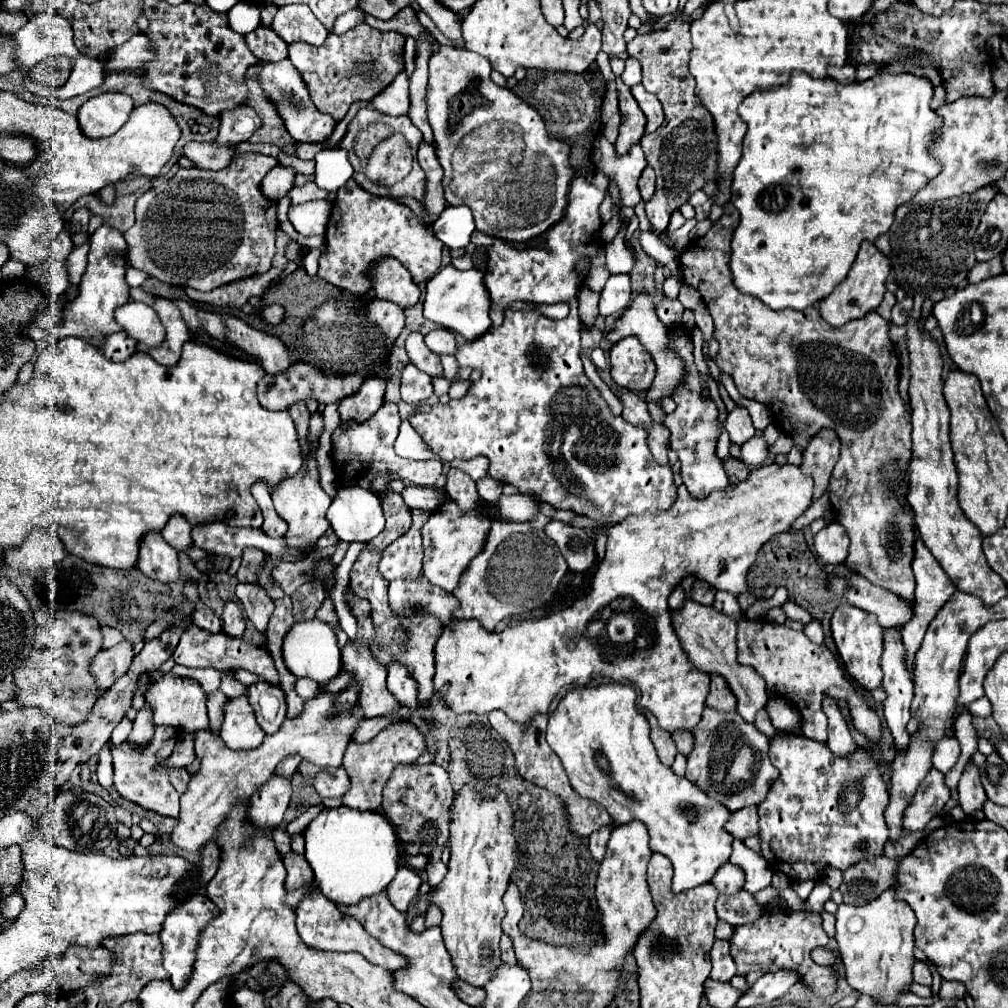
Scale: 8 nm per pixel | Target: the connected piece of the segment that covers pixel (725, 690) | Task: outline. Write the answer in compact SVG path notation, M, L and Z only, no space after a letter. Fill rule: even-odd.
M711 675L711 691L707 697L707 707L717 711L735 711L737 699L733 697L731 689L725 681L721 681L719 675Z

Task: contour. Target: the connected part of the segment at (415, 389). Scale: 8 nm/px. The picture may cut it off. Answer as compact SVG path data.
M407 365L401 377L401 399L405 403L421 403L433 395L433 379L419 371L415 365Z

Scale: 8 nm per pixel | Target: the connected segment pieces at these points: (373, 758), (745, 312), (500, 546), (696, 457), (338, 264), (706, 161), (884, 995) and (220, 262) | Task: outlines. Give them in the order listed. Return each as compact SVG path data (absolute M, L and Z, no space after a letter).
M397 721L385 727L379 735L375 735L367 743L349 741L343 757L343 767L351 779L351 789L343 795L343 805L375 811L381 805L381 791L389 781L389 775L393 773L395 765L413 763L421 753L425 753L425 749L427 749L425 735L411 721Z
M733 203L725 205L723 217L707 231L705 237L689 243L687 251L681 253L681 273L683 281L695 287L715 323L715 339L719 341L719 353L715 365L719 371L733 377L737 391L747 397L763 403L777 423L781 433L793 437L795 445L805 451L805 445L821 429L833 429L841 441L841 463L835 463L829 481L829 501L835 515L835 521L841 523L851 539L849 555L845 565L855 573L869 579L873 585L885 587L897 597L913 603L915 595L915 577L911 563L915 559L915 515L909 511L909 517L901 513L901 505L889 497L889 485L881 485L881 469L893 463L897 473L905 475L903 481L909 481L909 461L911 461L911 411L903 403L897 391L899 383L899 359L889 339L889 321L885 321L875 311L867 313L863 319L849 321L845 327L829 327L815 307L805 311L783 309L773 311L757 297L749 297L737 291L733 277L729 273L729 245L733 239L733 229L737 229L739 213Z
M493 521L483 551L469 563L453 591L461 601L461 609L457 609L455 619L475 619L485 627L485 631L493 631L505 617L545 605L555 595L567 569L565 557L557 549L555 541L543 531L533 529L527 523L517 527Z
M683 325L669 327L667 347L671 351L677 351L677 357L681 357L681 361L685 363L685 377L681 379L681 385L677 385L677 391L673 391L673 395L671 395L671 399L675 401L677 407L671 415L665 415L663 423L671 431L671 449L679 455L681 477L683 477L683 483L685 483L687 491L691 493L691 497L703 499L711 491L725 489L729 485L723 463L715 455L715 447L717 447L717 441L719 441L719 435L721 435L721 429L719 429L719 423L717 423L719 409L711 399L707 399L707 401L703 399L699 369L693 361L693 341L691 341L689 331Z
M353 179L347 181L349 187L341 187L333 201L331 219L325 231L327 251L319 257L317 275L338 288L354 295L361 295L369 289L365 273L369 265L381 257L399 259L413 275L415 283L431 279L441 265L443 243L431 233L429 227L419 223L419 217L403 203L397 203L391 197L375 197L361 189Z
M681 13L667 25L667 29L649 35L637 35L631 43L627 43L627 53L639 59L643 65L643 87L657 95L665 111L663 125L655 133L641 137L647 163L655 169L657 175L657 191L645 203L651 233L655 235L665 233L671 213L679 209L693 191L701 189L707 181L715 181L717 171L717 137L713 131L713 117L695 95L695 79L689 73L691 49L693 45L689 37L689 25L681 23Z
M895 887L881 893L863 907L839 905L835 941L847 971L847 983L877 1003L895 1005L901 993L913 983L913 927L915 913L903 901L895 899Z
M237 153L227 169L179 169L171 179L155 183L143 193L135 207L135 225L125 231L129 245L127 261L131 267L145 271L159 281L193 287L197 291L213 291L233 281L263 275L271 269L275 255L275 231L277 231L277 203L261 193L261 179L277 165L277 159L259 153Z

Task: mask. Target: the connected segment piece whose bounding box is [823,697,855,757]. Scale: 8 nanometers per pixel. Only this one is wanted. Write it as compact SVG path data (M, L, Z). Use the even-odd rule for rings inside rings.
M825 699L823 703L823 711L829 717L829 739L827 739L827 747L831 749L831 753L835 757L847 757L855 751L855 741L849 733L849 727L837 707L837 703L833 699Z

